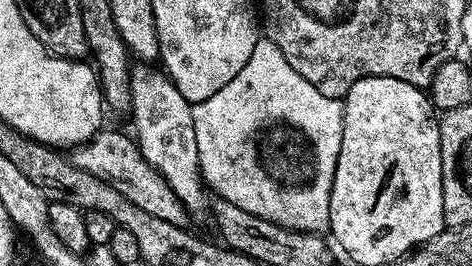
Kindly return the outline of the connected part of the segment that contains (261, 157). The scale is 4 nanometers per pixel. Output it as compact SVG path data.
M258 40L255 51L251 51L251 59L247 59L247 67L243 67L243 71L239 71L239 75L235 75L235 79L231 79L231 83L227 83L219 91L215 91L215 95L211 95L211 99L199 101L193 105L195 143L201 141L199 163L205 161L205 168L201 170L201 175L206 186L216 196L223 198L224 201L235 203L235 207L239 207L243 211L253 209L251 215L265 213L265 219L271 223L279 223L288 229L298 229L301 233L324 234L329 228L331 187L335 179L335 163L339 163L339 147L343 139L345 111L338 98L323 95L323 91L319 91L314 85L307 83L307 79L303 79L303 75L299 75L299 71L295 71L295 67L291 67L291 63L287 63L286 50L276 40L269 40Z

